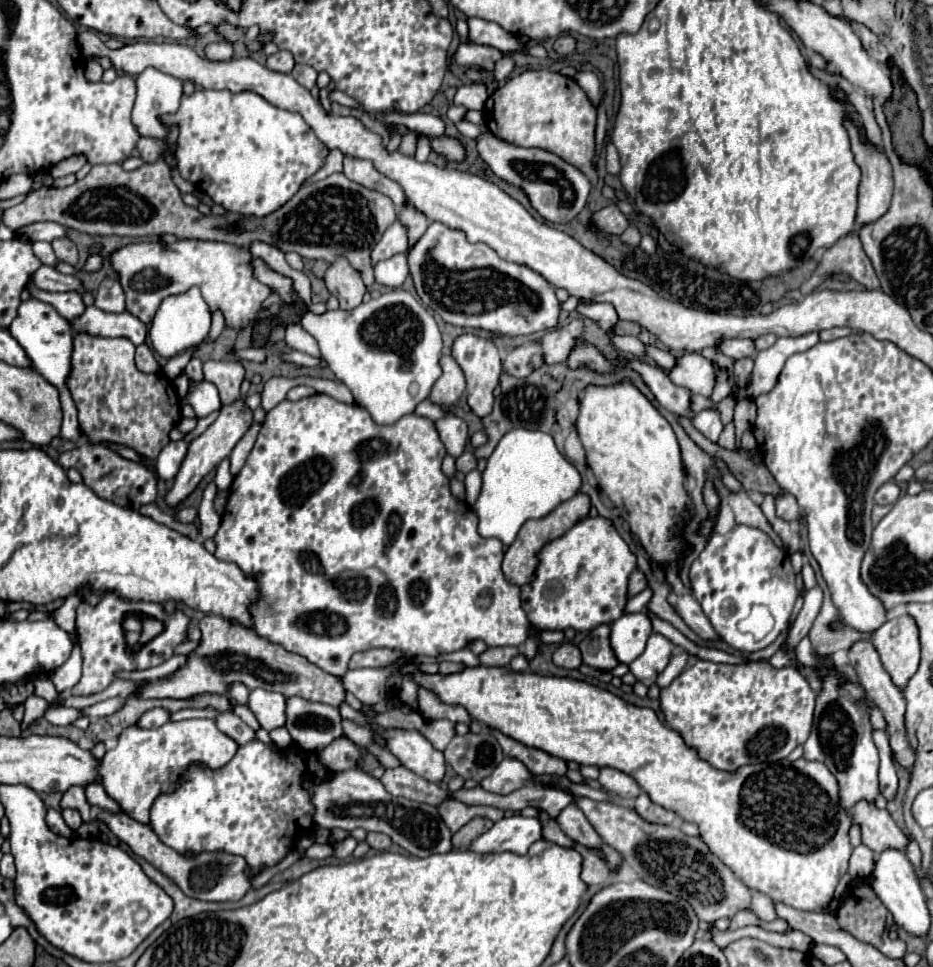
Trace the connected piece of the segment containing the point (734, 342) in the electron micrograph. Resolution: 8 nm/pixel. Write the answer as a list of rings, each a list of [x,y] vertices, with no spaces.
[[[722,337],[722,343],[718,343],[714,349],[720,351],[720,353],[724,353],[726,357],[732,357],[732,359],[754,357],[756,355],[754,341],[752,339],[730,339],[730,337]]]

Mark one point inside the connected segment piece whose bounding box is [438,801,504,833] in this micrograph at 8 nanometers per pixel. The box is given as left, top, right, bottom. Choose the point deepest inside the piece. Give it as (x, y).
(455, 814)

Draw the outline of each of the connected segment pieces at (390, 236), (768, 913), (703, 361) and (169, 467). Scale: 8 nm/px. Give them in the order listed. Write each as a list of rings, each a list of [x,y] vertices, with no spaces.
[[[396,221],[394,225],[390,225],[386,229],[386,233],[382,235],[382,239],[376,243],[376,247],[372,249],[370,255],[370,263],[376,265],[378,261],[390,259],[396,253],[406,253],[408,249],[408,237],[406,237],[406,229],[402,227],[400,221]]]
[[[758,891],[752,897],[752,911],[758,915],[760,921],[774,921],[774,919],[778,919],[776,903],[768,895],[762,895]]]
[[[684,353],[676,357],[676,365],[668,371],[668,377],[674,385],[704,397],[710,397],[716,385],[714,365],[700,353]]]
[[[170,441],[158,455],[156,459],[156,473],[164,481],[172,481],[178,473],[178,467],[186,455],[186,441]]]

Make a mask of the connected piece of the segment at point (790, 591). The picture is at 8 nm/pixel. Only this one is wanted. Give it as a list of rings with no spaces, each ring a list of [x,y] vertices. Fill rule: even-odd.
[[[736,525],[726,535],[714,533],[706,549],[692,563],[690,581],[694,597],[702,605],[720,639],[742,653],[754,653],[768,647],[788,625],[798,597],[796,577],[788,553],[776,547],[764,531],[748,525]],[[754,603],[766,605],[774,615],[774,629],[762,641],[754,641],[752,635],[738,631],[738,621],[744,619],[742,615],[750,613]]]

